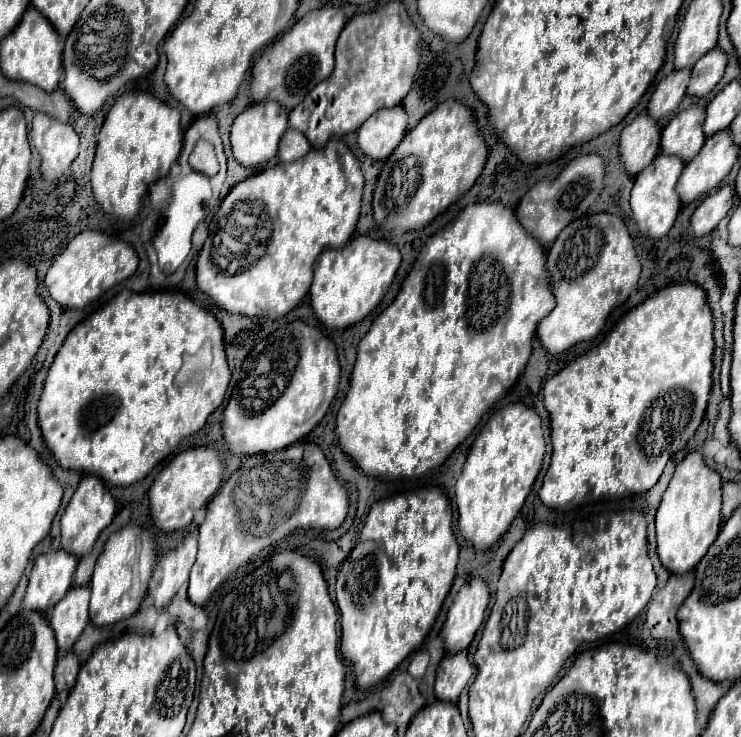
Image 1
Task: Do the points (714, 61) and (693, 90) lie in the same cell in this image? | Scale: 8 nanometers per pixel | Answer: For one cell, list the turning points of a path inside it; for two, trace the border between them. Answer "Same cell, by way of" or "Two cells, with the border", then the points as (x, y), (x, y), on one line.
Same cell, by way of (710, 80)

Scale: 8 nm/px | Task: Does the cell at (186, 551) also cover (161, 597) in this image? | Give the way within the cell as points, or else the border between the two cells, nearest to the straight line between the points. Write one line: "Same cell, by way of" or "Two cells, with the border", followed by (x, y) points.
Same cell, by way of (176, 577)

